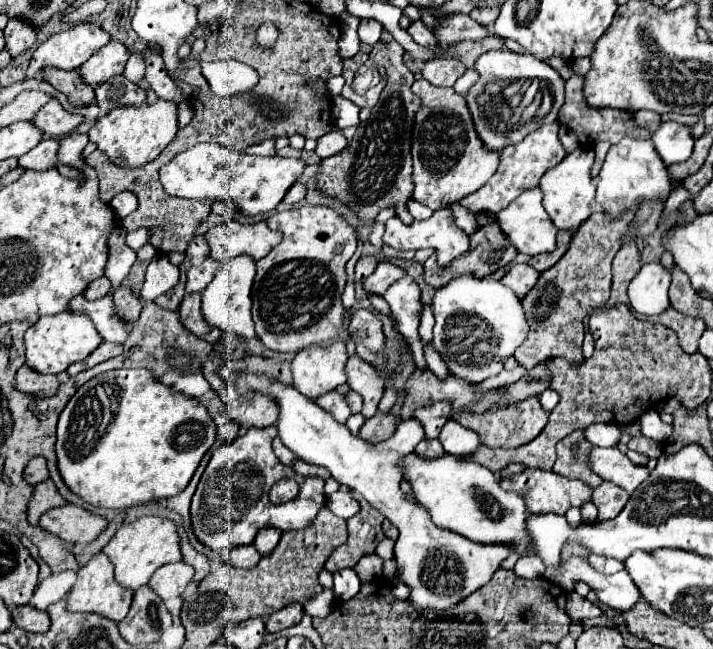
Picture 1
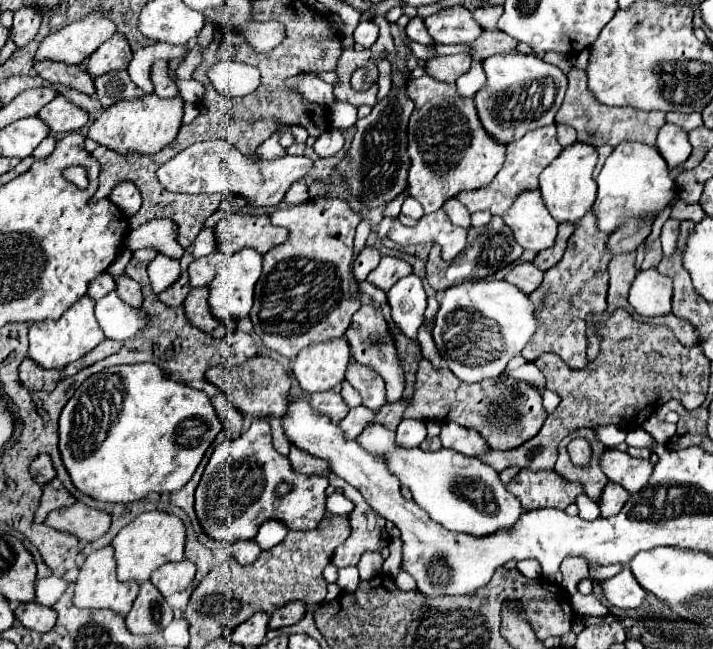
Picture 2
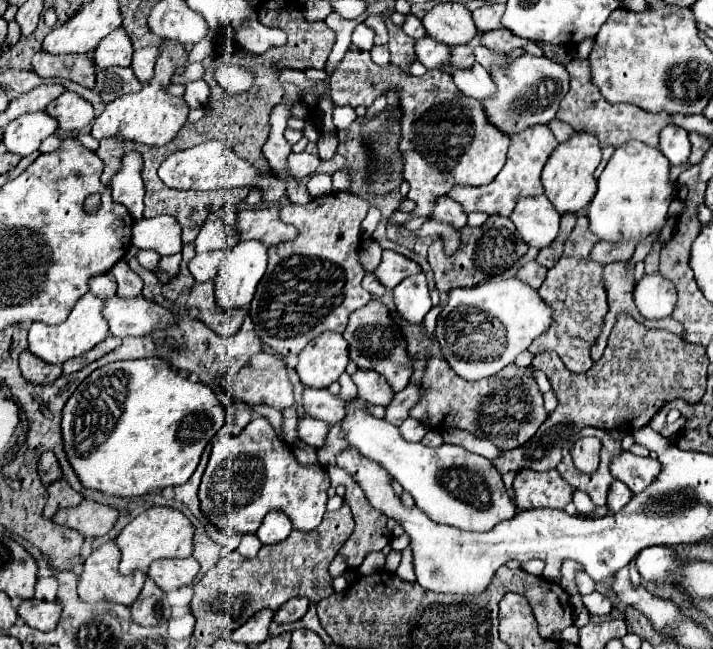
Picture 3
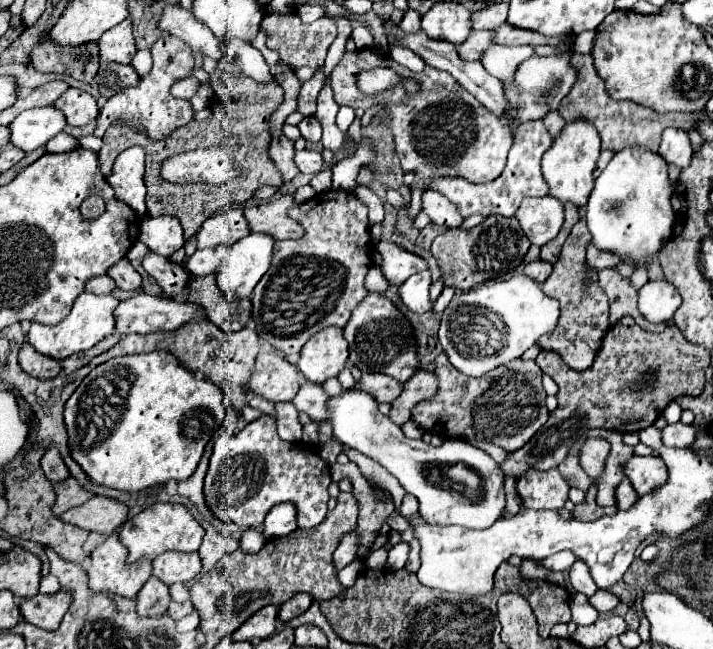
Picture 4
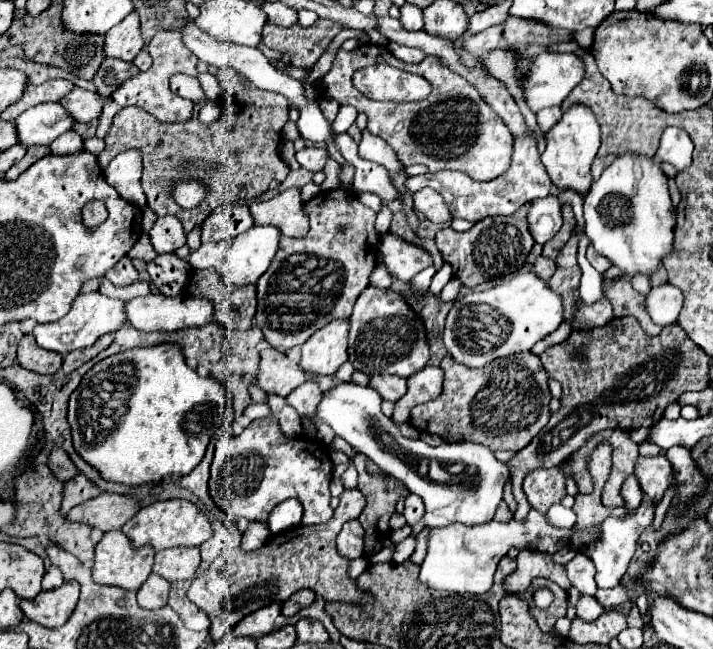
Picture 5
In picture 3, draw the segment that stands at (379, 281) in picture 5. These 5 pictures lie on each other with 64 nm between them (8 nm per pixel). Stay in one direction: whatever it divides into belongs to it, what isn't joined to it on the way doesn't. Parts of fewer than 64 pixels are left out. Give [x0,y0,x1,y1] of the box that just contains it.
[362,272,386,296]

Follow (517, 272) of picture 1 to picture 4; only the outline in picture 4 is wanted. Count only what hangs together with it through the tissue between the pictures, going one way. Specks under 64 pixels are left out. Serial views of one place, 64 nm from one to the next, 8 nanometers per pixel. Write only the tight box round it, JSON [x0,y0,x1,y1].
[524,260,552,282]

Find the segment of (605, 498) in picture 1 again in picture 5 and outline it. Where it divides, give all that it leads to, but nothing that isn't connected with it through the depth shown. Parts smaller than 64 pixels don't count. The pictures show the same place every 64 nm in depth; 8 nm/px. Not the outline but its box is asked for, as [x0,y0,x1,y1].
[622,474,642,510]

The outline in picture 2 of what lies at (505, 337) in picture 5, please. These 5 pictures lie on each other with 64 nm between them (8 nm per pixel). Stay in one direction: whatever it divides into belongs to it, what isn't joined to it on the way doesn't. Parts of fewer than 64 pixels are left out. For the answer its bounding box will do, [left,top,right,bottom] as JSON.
[432,250,540,382]

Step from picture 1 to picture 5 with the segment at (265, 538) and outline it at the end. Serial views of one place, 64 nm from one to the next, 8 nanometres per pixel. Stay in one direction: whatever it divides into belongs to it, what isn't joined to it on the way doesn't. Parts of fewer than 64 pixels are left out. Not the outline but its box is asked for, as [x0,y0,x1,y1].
[268,498,304,534]

